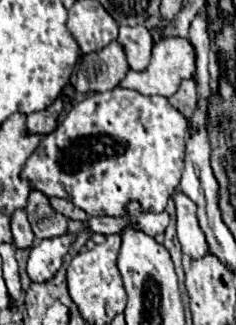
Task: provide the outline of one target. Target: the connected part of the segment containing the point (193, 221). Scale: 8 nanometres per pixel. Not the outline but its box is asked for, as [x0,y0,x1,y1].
[174,193,208,259]

